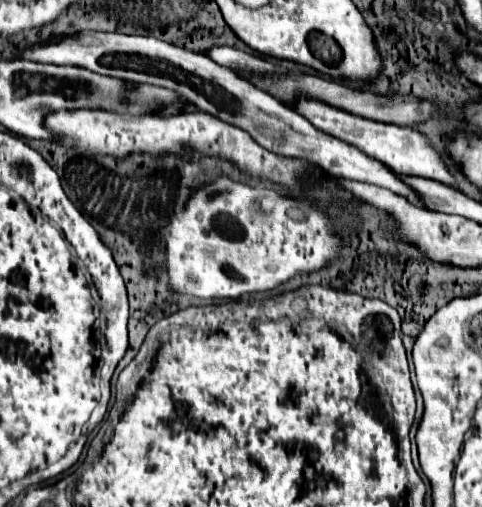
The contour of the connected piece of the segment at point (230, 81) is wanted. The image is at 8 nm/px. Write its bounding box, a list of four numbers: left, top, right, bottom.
[22,31,426,209]

